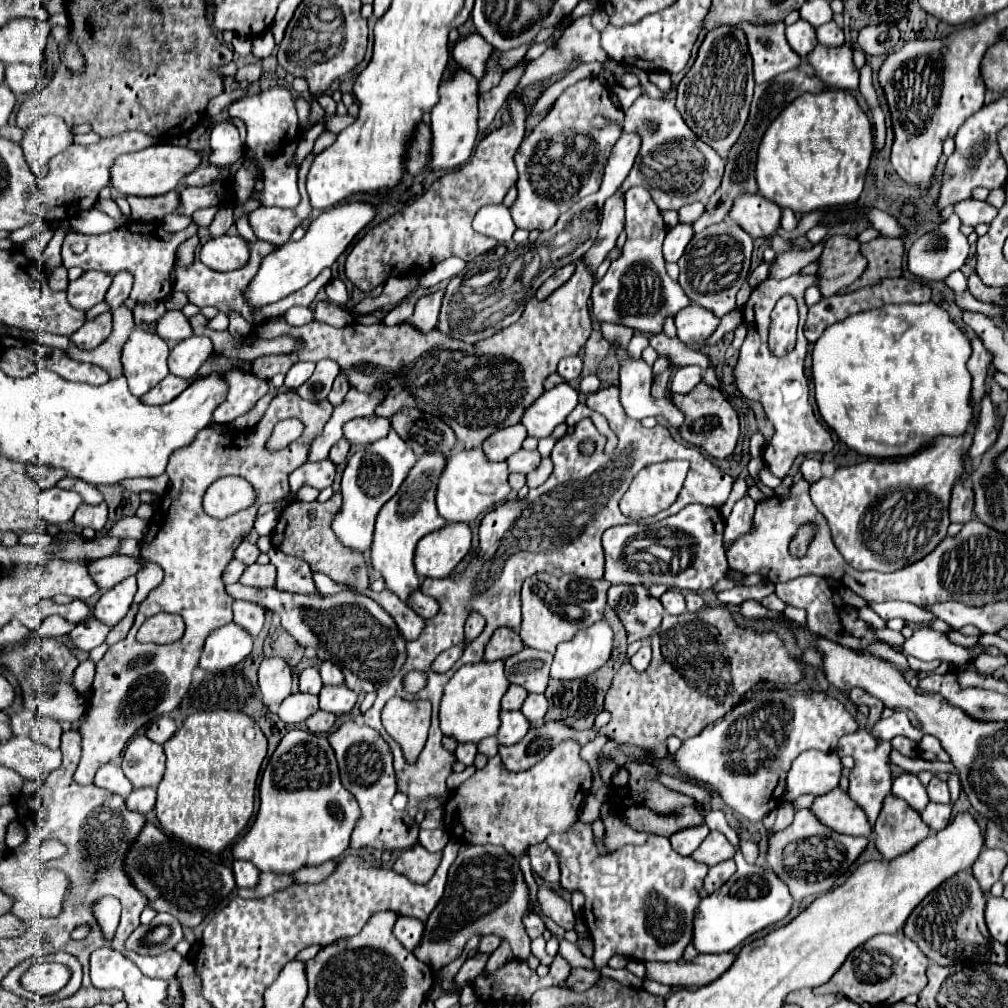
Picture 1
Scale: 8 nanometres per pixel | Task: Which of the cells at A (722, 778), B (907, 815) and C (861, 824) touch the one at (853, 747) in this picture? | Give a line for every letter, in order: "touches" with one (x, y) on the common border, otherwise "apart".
A: touches (842, 736)
B: touches (880, 808)
C: touches (860, 807)

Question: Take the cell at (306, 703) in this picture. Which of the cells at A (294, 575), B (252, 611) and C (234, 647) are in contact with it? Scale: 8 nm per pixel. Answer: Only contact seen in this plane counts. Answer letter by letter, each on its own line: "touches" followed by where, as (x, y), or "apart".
A: apart
B: apart
C: apart

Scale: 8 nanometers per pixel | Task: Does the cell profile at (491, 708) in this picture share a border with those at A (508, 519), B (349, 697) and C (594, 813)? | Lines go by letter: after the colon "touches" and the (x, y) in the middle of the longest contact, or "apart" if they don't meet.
A: touches (443, 691)
B: apart
C: apart

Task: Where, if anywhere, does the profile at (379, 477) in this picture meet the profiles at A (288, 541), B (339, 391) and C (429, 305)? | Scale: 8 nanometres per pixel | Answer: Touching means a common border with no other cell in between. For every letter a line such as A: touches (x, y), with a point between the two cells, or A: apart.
A: touches (334, 532)
B: apart
C: apart

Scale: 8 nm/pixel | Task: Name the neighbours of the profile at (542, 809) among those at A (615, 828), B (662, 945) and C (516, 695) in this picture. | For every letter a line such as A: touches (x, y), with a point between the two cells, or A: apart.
A: apart
B: touches (560, 832)
C: apart

